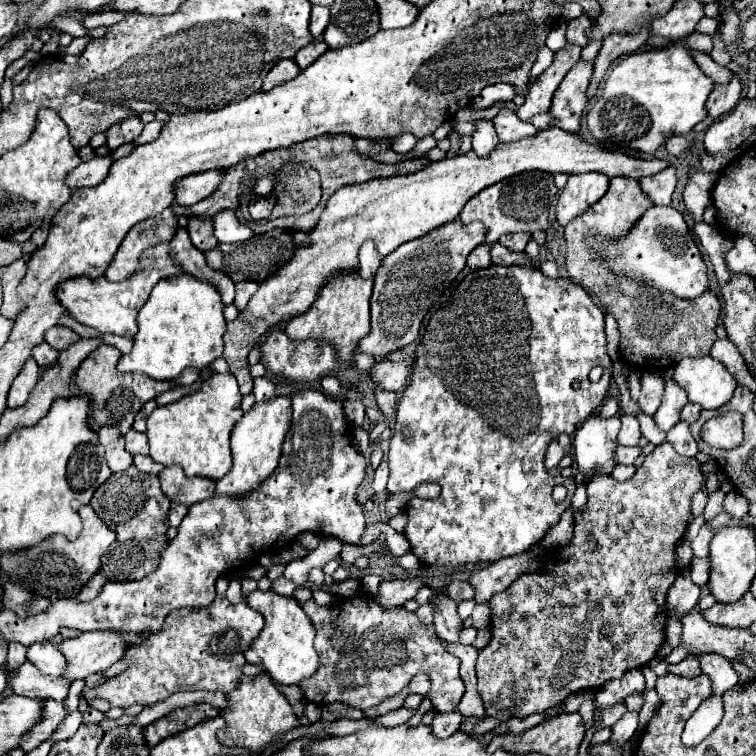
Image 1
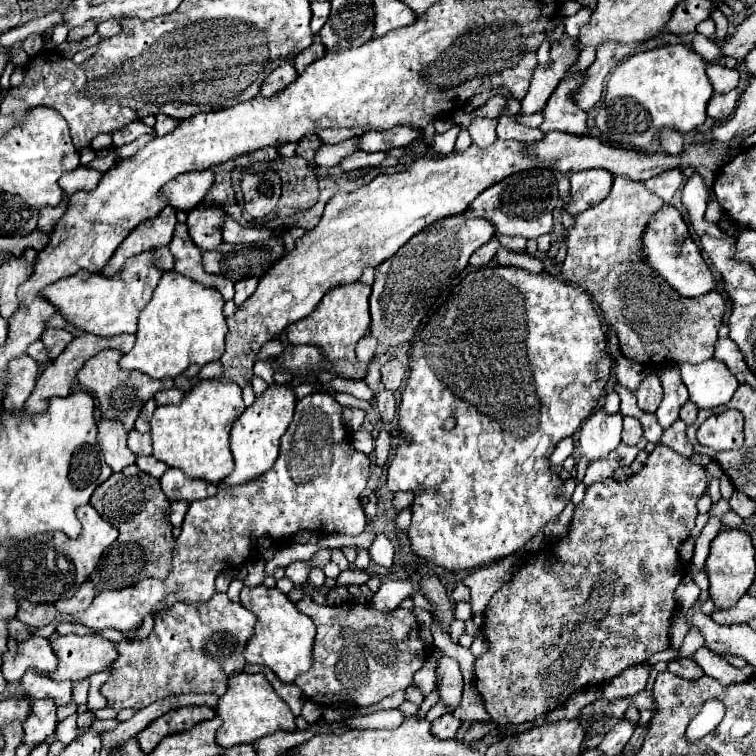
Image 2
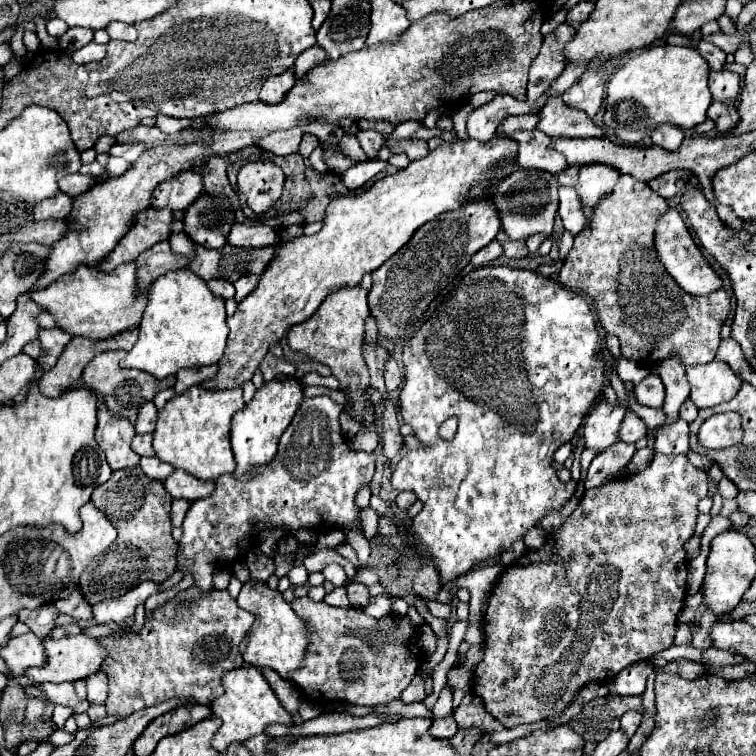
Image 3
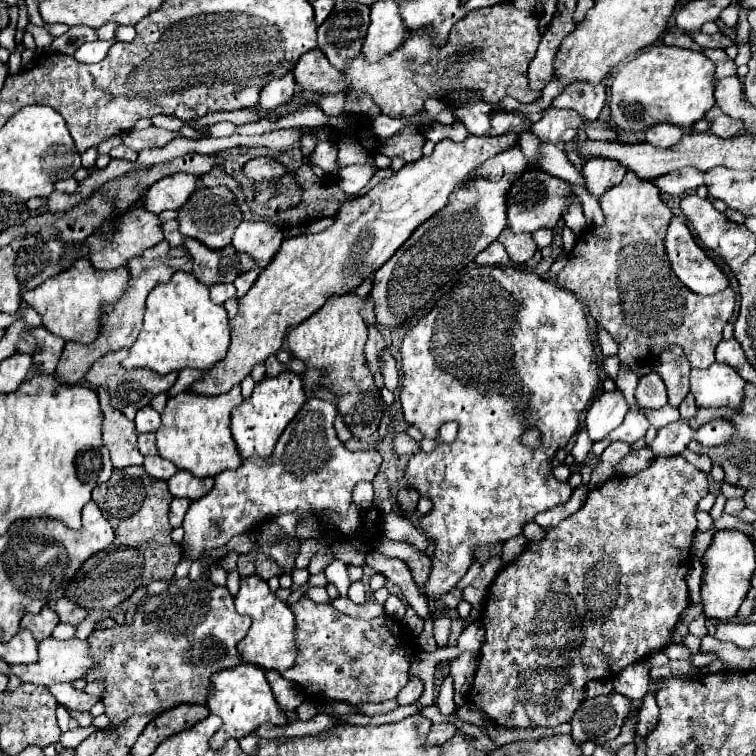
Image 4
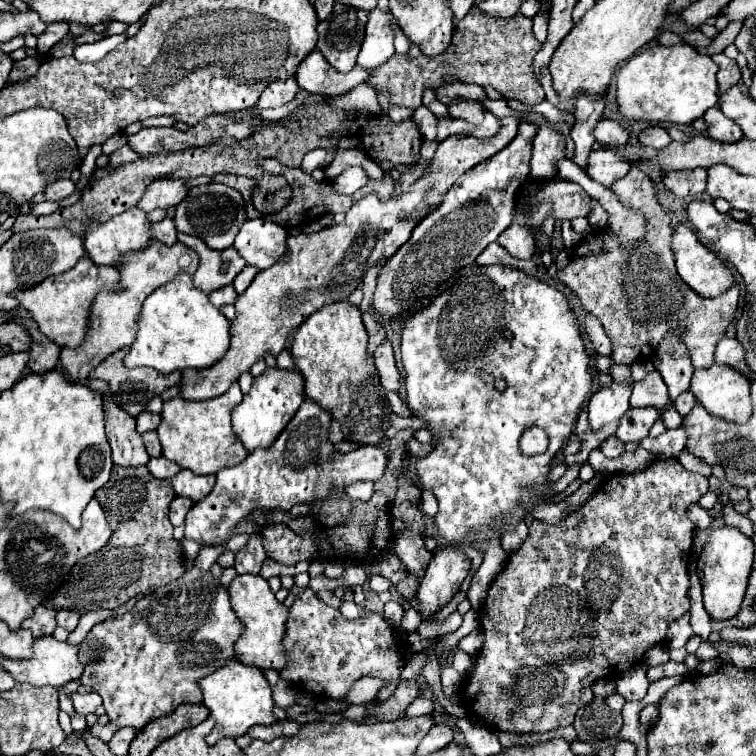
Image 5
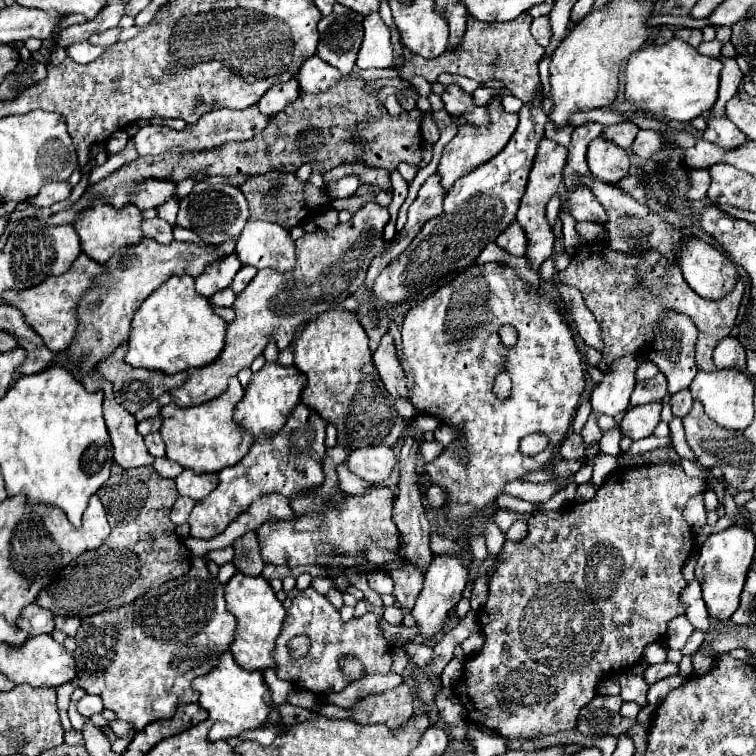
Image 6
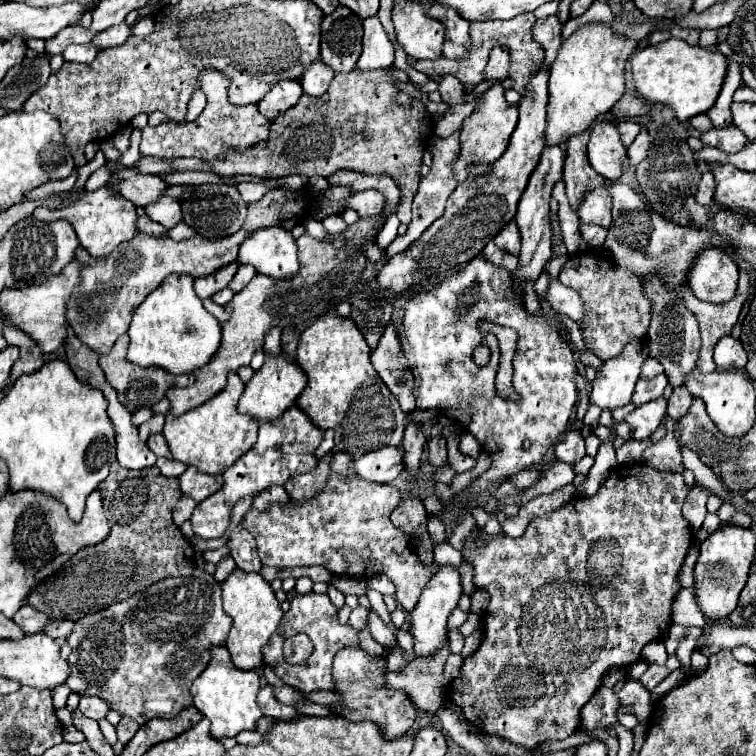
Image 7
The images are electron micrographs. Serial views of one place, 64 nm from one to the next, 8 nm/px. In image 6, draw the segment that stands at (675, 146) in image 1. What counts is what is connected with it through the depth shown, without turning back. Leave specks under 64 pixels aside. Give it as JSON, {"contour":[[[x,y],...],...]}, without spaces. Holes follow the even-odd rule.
{"contour":[[[640,130],[634,144],[632,144],[632,150],[634,154],[642,156],[642,158],[652,158],[654,154],[658,154],[662,150],[662,134],[656,132],[656,130]]]}

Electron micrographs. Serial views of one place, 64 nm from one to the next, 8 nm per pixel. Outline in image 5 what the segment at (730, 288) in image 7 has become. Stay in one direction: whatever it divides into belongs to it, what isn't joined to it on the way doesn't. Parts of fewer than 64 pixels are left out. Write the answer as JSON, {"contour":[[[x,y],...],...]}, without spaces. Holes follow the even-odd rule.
{"contour":[[[678,224],[672,232],[672,252],[674,252],[674,258],[676,258],[676,270],[680,274],[680,278],[700,296],[704,298],[714,298],[722,292],[726,292],[732,284],[734,284],[734,278],[732,278],[732,272],[724,266],[724,262],[720,258],[716,258],[708,248],[704,248],[696,234],[686,228],[684,224]]]}

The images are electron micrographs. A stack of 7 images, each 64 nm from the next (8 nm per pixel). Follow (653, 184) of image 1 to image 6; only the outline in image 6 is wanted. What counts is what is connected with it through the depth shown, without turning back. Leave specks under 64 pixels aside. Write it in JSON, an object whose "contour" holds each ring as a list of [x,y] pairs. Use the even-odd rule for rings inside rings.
{"contour":[[[688,170],[684,174],[684,180],[688,184],[688,192],[686,192],[688,200],[702,200],[706,196],[710,184],[710,174],[706,170]]]}

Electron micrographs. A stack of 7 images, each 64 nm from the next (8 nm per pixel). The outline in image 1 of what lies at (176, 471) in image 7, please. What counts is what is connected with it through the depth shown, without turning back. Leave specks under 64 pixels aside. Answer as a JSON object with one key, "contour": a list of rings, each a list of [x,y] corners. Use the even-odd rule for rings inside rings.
{"contour":[[[134,456],[134,466],[146,474],[160,474],[164,470],[164,466],[156,464],[150,456]]]}

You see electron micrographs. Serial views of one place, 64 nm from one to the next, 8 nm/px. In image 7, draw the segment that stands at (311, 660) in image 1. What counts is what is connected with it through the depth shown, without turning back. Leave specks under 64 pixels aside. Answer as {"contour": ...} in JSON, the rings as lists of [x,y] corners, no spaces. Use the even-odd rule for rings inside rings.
{"contour":[[[236,568],[222,584],[222,600],[224,600],[224,612],[234,620],[226,640],[226,648],[232,654],[234,666],[244,670],[256,670],[266,666],[262,650],[268,644],[268,640],[276,634],[276,628],[280,626],[280,620],[284,616],[270,584],[260,574]]]}

